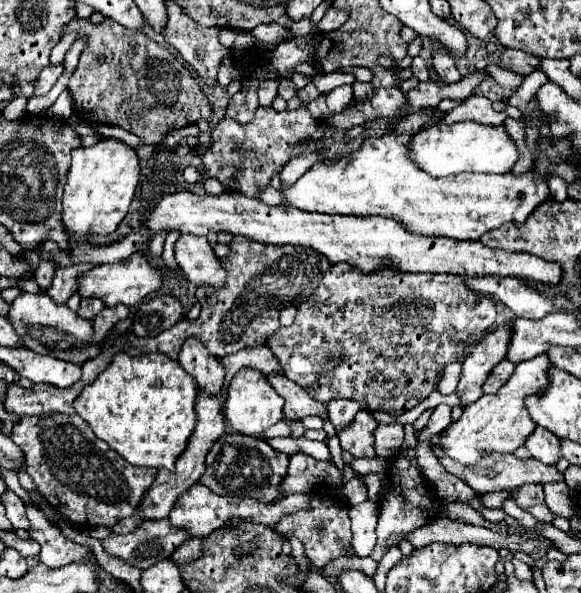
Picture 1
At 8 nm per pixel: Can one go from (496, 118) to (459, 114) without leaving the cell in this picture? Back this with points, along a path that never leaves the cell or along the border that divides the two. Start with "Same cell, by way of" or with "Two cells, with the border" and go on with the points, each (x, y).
Same cell, by way of (478, 111)

